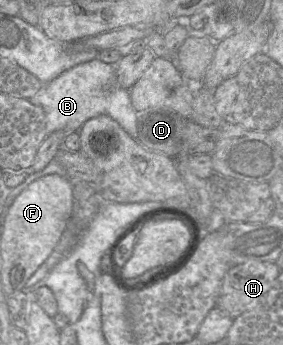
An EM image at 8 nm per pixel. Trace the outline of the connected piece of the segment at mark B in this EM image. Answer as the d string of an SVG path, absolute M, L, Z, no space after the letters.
M96 58L79 64L65 71L49 83L43 84L37 94L29 101L44 110L48 135L55 131L78 132L86 121L101 115L107 115L115 120L132 138L136 139L138 133L137 112L131 104L129 91L114 87L114 65L103 63Z

